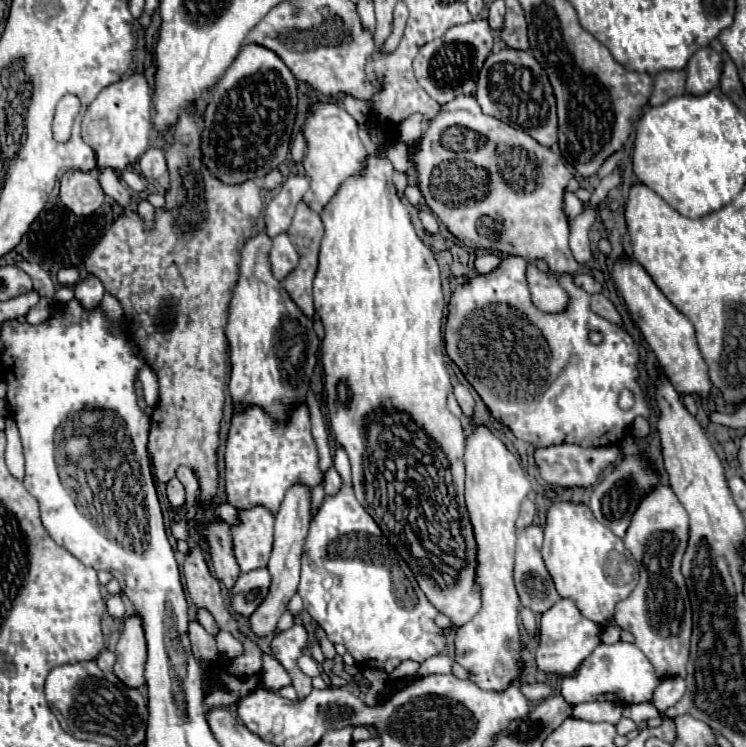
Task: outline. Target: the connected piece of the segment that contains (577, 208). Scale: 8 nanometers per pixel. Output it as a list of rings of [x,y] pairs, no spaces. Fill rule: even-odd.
[[[567,192],[563,208],[565,208],[565,214],[569,216],[569,220],[573,220],[575,216],[579,216],[583,212],[583,202],[573,192]]]

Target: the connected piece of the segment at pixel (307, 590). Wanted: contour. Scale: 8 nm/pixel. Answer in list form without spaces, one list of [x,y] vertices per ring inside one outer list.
[[[343,448],[335,450],[333,468],[341,476],[341,488],[337,494],[325,496],[317,514],[311,518],[301,556],[301,582],[297,592],[303,598],[305,610],[325,630],[327,638],[333,644],[341,642],[361,666],[377,668],[391,674],[403,660],[425,662],[427,658],[441,654],[445,648],[445,636],[441,636],[441,628],[437,628],[433,622],[437,610],[429,604],[429,600],[417,586],[409,566],[387,542],[367,510],[353,496],[349,458]]]

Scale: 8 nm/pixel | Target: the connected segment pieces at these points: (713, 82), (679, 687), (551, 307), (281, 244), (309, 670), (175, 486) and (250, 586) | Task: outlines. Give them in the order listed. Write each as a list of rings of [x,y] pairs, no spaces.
[[[711,46],[697,50],[687,64],[687,92],[689,94],[705,94],[707,90],[719,84],[719,76],[723,70],[723,58]]]
[[[663,678],[661,684],[653,692],[653,700],[649,700],[661,714],[665,714],[667,708],[675,706],[685,692],[685,680],[683,678]]]
[[[539,274],[543,278],[529,280],[529,292],[533,304],[547,314],[557,314],[567,308],[569,296],[567,292],[557,284],[557,278],[549,278],[545,274]]]
[[[279,234],[273,238],[273,248],[269,252],[271,272],[277,280],[283,280],[299,262],[299,254],[295,252],[287,234]]]
[[[303,654],[298,660],[298,666],[301,670],[311,678],[321,675],[321,668],[310,654]]]
[[[173,478],[173,480],[167,482],[167,498],[169,498],[169,502],[175,508],[183,506],[183,502],[185,502],[185,488],[183,488],[183,484],[177,478]]]
[[[267,568],[241,574],[237,578],[237,584],[233,584],[229,592],[233,610],[241,616],[251,616],[255,608],[265,600],[269,584],[271,584],[271,576]]]

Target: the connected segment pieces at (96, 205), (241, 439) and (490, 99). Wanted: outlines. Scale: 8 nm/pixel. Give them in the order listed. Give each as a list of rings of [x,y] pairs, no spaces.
[[[69,170],[61,178],[61,202],[77,216],[89,216],[103,206],[105,194],[89,172]]]
[[[251,406],[233,416],[231,430],[225,446],[225,490],[227,500],[235,508],[251,508],[263,504],[277,514],[279,504],[285,498],[285,492],[291,484],[303,482],[307,486],[317,486],[323,474],[319,470],[317,448],[311,436],[309,410],[299,406],[291,412],[291,420],[283,426],[277,426],[261,408]]]
[[[501,48],[499,52],[489,54],[479,72],[475,98],[487,116],[493,116],[513,128],[521,128],[541,146],[553,146],[557,142],[555,96],[547,74],[531,52]]]

